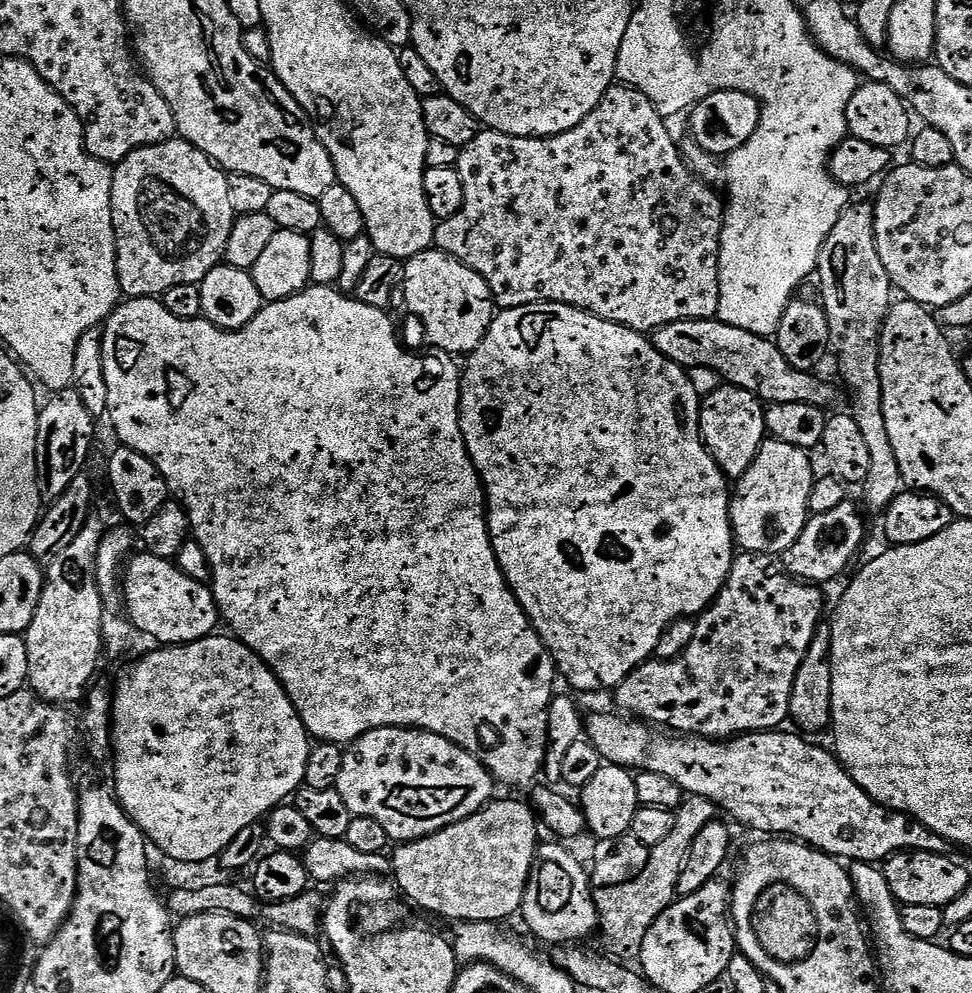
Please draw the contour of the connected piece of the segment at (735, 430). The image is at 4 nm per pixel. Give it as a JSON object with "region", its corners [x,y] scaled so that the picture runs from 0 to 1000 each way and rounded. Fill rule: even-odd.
{"region":[[[746,386],[738,389],[729,399],[720,405],[720,438],[728,455],[737,463],[738,469],[745,474],[750,484],[760,483],[776,465],[780,453],[788,442],[786,417],[788,411],[782,400],[772,393],[757,391]]]}

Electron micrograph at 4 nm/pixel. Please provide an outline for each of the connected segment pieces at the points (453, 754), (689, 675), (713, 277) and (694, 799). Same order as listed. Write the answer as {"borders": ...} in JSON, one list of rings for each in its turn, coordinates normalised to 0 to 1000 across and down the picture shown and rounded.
{"borders":[[[[386,733],[377,739],[372,739],[353,754],[350,763],[348,783],[344,792],[348,796],[348,800],[352,800],[352,805],[355,806],[356,812],[360,812],[362,821],[386,824],[388,828],[397,835],[400,847],[419,848],[421,846],[429,846],[435,842],[447,840],[467,828],[475,828],[479,824],[484,824],[507,805],[508,799],[506,799],[506,790],[508,791],[508,782],[506,778],[498,772],[497,764],[495,764],[493,760],[485,761],[477,753],[480,752],[478,752],[476,748],[462,745],[461,742],[452,741],[445,737],[435,737],[433,733]]],[[[762,555],[754,563],[753,572],[749,576],[749,581],[745,583],[745,591],[737,603],[733,605],[730,611],[715,625],[716,637],[712,645],[704,654],[699,663],[672,663],[652,674],[641,687],[632,695],[634,701],[633,712],[639,718],[649,719],[654,723],[662,723],[672,730],[684,729],[684,734],[690,735],[695,739],[711,739],[721,743],[756,743],[762,739],[771,737],[788,737],[798,735],[803,732],[806,725],[812,724],[813,699],[817,695],[817,683],[821,679],[821,671],[825,671],[825,663],[833,655],[833,647],[837,642],[840,632],[846,627],[844,620],[848,616],[848,600],[844,597],[845,593],[834,586],[820,584],[811,576],[806,567],[799,561],[780,558],[779,556]]],[[[635,84],[626,90],[619,103],[598,125],[572,137],[526,137],[520,133],[495,131],[485,148],[494,149],[494,170],[490,177],[481,177],[477,183],[477,206],[471,216],[449,227],[448,249],[460,258],[475,263],[487,270],[504,288],[509,305],[515,311],[532,310],[542,306],[588,306],[610,314],[621,322],[650,330],[654,334],[670,336],[689,324],[699,322],[730,322],[737,318],[741,285],[741,241],[745,231],[746,202],[736,193],[731,184],[725,183],[710,168],[707,160],[695,150],[695,141],[683,126],[684,118],[671,106],[669,99],[654,89]]],[[[708,802],[697,815],[692,839],[669,855],[668,870],[659,880],[650,887],[610,897],[615,935],[627,955],[624,958],[631,964],[638,967],[657,964],[660,949],[664,948],[669,933],[698,904],[698,885],[708,870],[715,844],[718,844],[723,833],[735,826],[738,820],[739,812],[733,806],[724,802]]]]}

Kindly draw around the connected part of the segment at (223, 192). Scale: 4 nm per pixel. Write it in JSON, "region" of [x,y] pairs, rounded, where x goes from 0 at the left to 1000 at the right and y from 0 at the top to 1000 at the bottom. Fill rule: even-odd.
{"region":[[[178,139],[135,153],[130,160],[118,166],[115,175],[115,223],[119,233],[119,267],[121,268],[121,284],[124,295],[132,300],[141,298],[165,300],[168,299],[171,292],[175,292],[175,288],[205,286],[212,280],[212,276],[216,276],[216,272],[220,272],[222,267],[230,262],[233,244],[237,244],[237,232],[241,228],[244,217],[237,201],[237,187],[230,170],[220,164],[208,151],[199,147],[194,141]]]}

